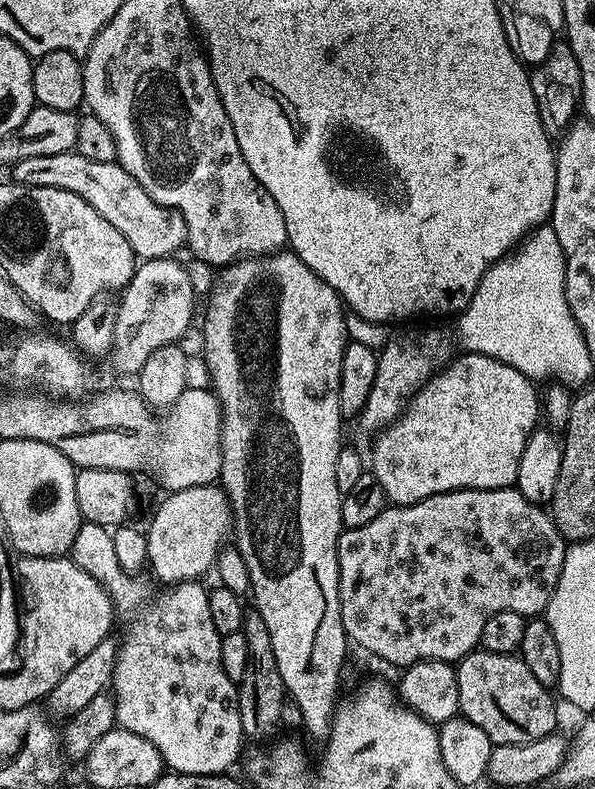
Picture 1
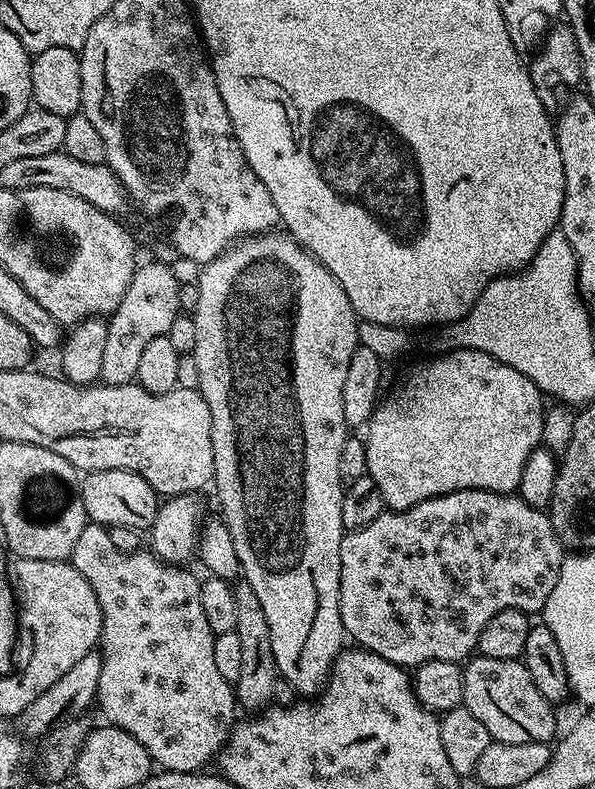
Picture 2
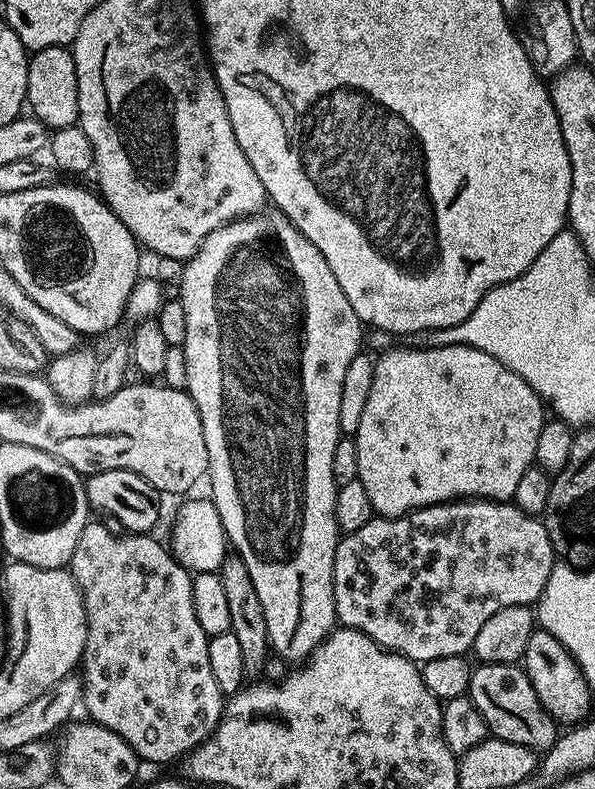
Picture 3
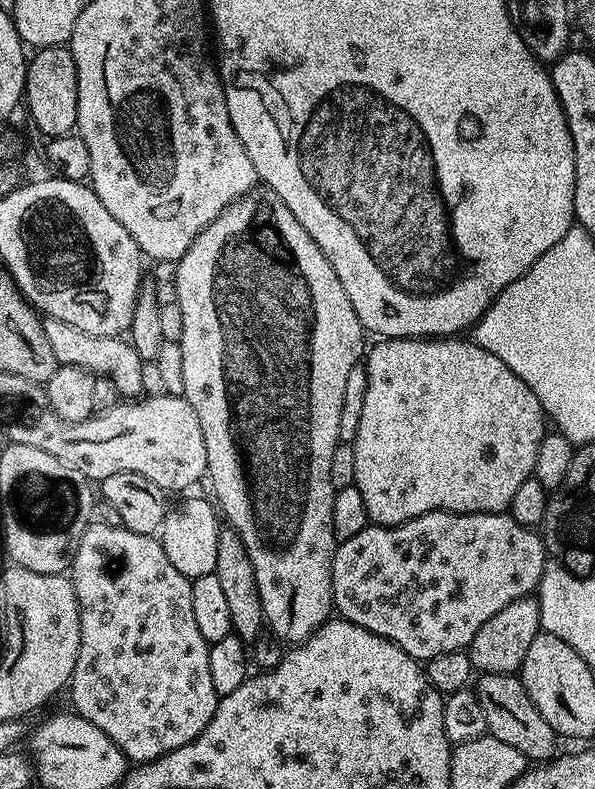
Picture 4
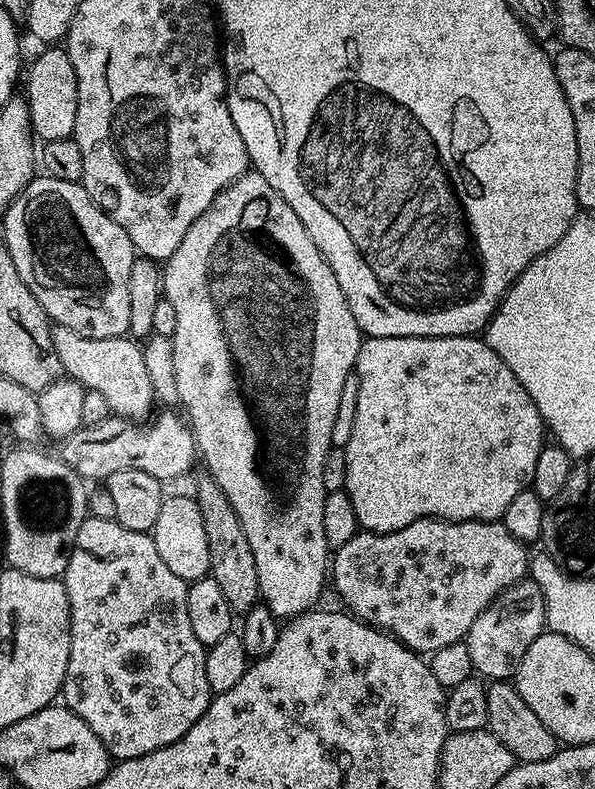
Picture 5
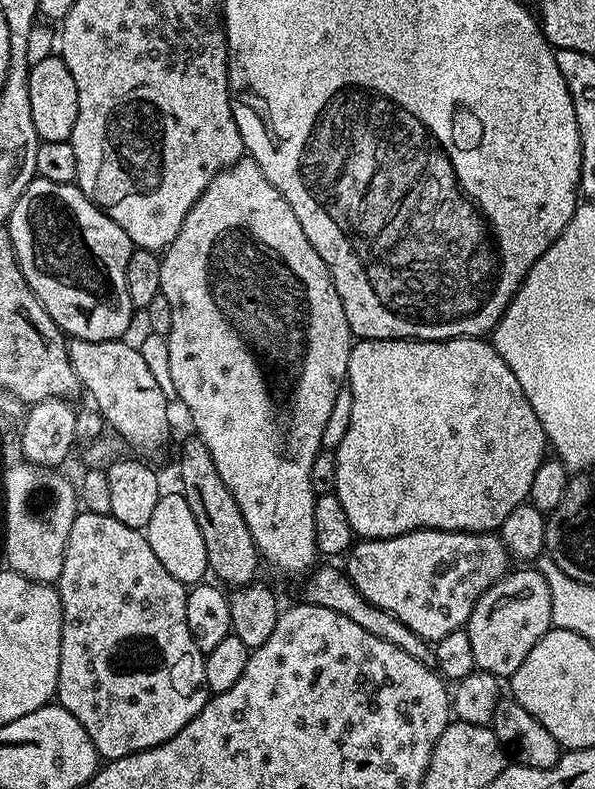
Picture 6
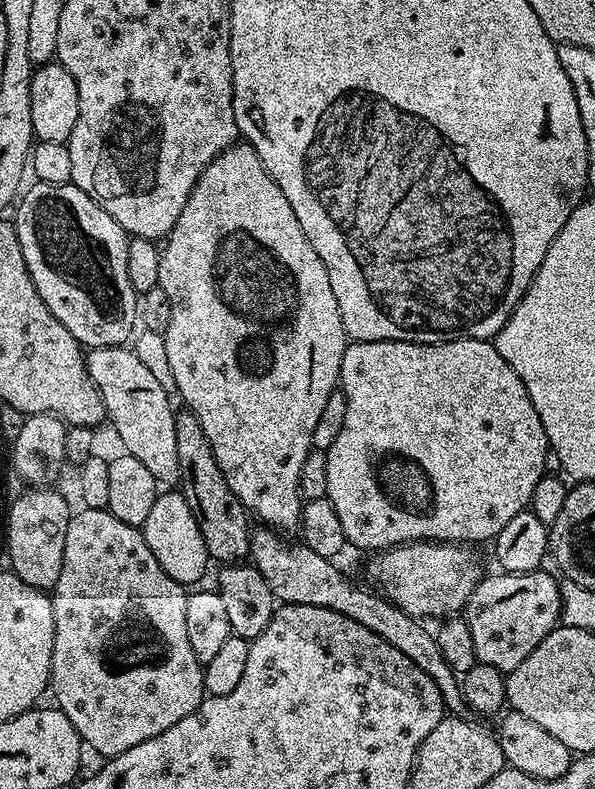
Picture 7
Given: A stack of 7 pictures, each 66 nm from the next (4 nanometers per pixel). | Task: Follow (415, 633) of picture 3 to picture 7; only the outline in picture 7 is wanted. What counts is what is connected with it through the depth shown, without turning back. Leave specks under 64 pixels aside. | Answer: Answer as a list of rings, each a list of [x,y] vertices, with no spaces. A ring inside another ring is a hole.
[[[417,540],[414,544],[399,544],[396,548],[385,548],[379,554],[373,555],[376,557],[369,562],[368,572],[377,584],[375,587],[392,601],[395,608],[401,608],[406,614],[417,618],[452,618],[467,609],[470,594],[474,594],[478,582],[485,575],[486,569],[480,565],[480,556],[476,550],[467,544],[441,544],[430,540]]]

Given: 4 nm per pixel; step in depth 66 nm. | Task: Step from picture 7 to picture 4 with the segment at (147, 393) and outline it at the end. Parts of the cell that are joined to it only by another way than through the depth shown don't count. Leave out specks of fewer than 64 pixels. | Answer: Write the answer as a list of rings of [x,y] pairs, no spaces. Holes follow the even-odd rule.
[[[51,318],[45,319],[43,326],[46,342],[50,342],[50,350],[54,350],[57,365],[78,364],[93,374],[107,374],[114,382],[117,393],[124,398],[132,398],[145,391],[143,390],[145,361],[140,359],[127,339],[114,336],[91,336],[78,330],[78,326],[70,326],[70,322]]]

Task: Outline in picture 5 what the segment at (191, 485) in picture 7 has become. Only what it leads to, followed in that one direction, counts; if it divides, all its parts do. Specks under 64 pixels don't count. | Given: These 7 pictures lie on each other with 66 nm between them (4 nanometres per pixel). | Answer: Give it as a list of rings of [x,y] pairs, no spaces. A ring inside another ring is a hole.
[[[203,479],[196,484],[194,499],[198,510],[202,510],[202,526],[206,526],[206,546],[210,546],[210,578],[218,582],[233,613],[245,614],[260,600],[254,553],[250,550],[250,542],[246,542],[246,530],[242,530],[242,522],[238,522],[238,514],[234,514],[234,506],[230,506],[226,494],[222,494],[222,490],[212,479]]]

